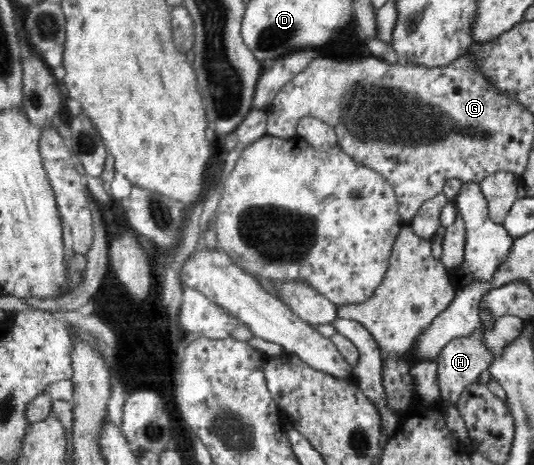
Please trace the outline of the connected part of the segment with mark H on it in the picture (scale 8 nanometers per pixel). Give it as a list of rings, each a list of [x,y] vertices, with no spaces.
[[[483,325],[478,327],[470,337],[456,337],[447,343],[436,357],[435,363],[438,365],[438,387],[440,388],[441,402],[456,405],[461,397],[461,393],[471,383],[478,382],[478,377],[482,371],[490,367],[494,361],[494,354],[488,352],[483,346],[481,337],[484,331]]]

